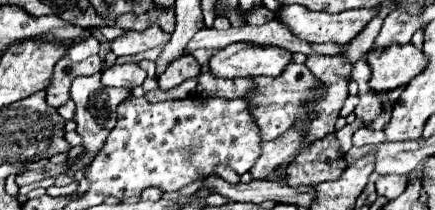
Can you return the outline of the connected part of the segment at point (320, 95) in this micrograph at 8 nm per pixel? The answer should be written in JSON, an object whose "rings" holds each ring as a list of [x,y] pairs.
{"rings":[[[350,43],[342,45],[342,53],[338,53],[338,57],[318,57],[316,53],[314,55],[308,55],[306,59],[306,67],[310,69],[310,73],[314,75],[316,81],[320,81],[320,87],[314,87],[310,89],[310,101],[304,103],[304,109],[306,113],[302,117],[298,117],[298,121],[294,123],[294,129],[304,129],[304,135],[302,135],[302,147],[308,147],[312,145],[314,141],[334,133],[334,123],[340,115],[340,109],[348,97],[348,85],[350,85],[350,73],[352,73],[352,67],[354,63],[350,63],[346,59],[346,49],[350,47]]]}

